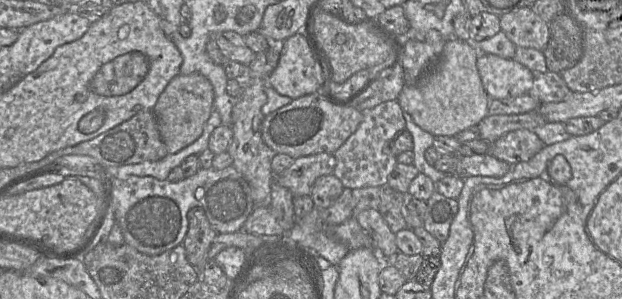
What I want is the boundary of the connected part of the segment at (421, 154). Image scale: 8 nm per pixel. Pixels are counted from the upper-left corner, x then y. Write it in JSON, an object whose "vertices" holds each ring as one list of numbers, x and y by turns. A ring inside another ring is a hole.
{"vertices":[[403,110,403,116,406,121,406,129,411,133,413,137,413,154,414,161,413,164,418,169,419,172,427,175,431,178,434,183,437,183,439,180,444,178,447,174,441,171,438,171,431,166,426,158,425,151,433,146,434,136,429,132,420,128,412,119,411,115]]}

